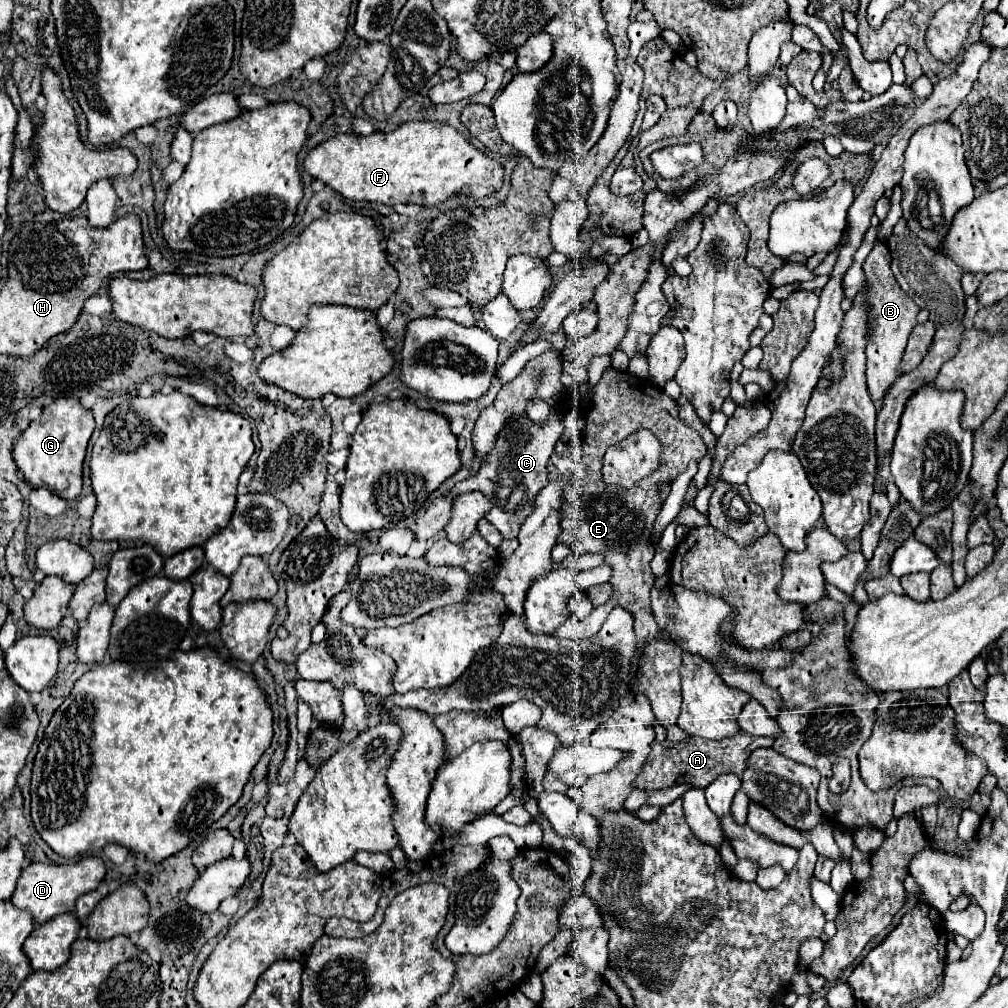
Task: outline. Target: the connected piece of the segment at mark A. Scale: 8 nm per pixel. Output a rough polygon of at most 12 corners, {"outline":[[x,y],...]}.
{"outline":[[745,732],[719,742],[653,742],[635,786],[707,788],[725,770],[741,774],[769,738]]}

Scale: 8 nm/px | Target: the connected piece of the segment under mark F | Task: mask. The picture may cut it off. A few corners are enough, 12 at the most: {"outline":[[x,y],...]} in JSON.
{"outline":[[439,122],[337,134],[305,172],[347,200],[491,196],[501,164]]}

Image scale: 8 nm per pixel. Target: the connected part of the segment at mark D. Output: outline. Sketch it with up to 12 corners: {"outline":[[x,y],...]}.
{"outline":[[101,858],[31,862],[11,896],[35,924],[71,912],[105,876]]}

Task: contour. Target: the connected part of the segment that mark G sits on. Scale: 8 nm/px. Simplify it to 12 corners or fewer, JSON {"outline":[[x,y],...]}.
{"outline":[[57,398],[13,460],[31,486],[73,500],[93,414]]}

